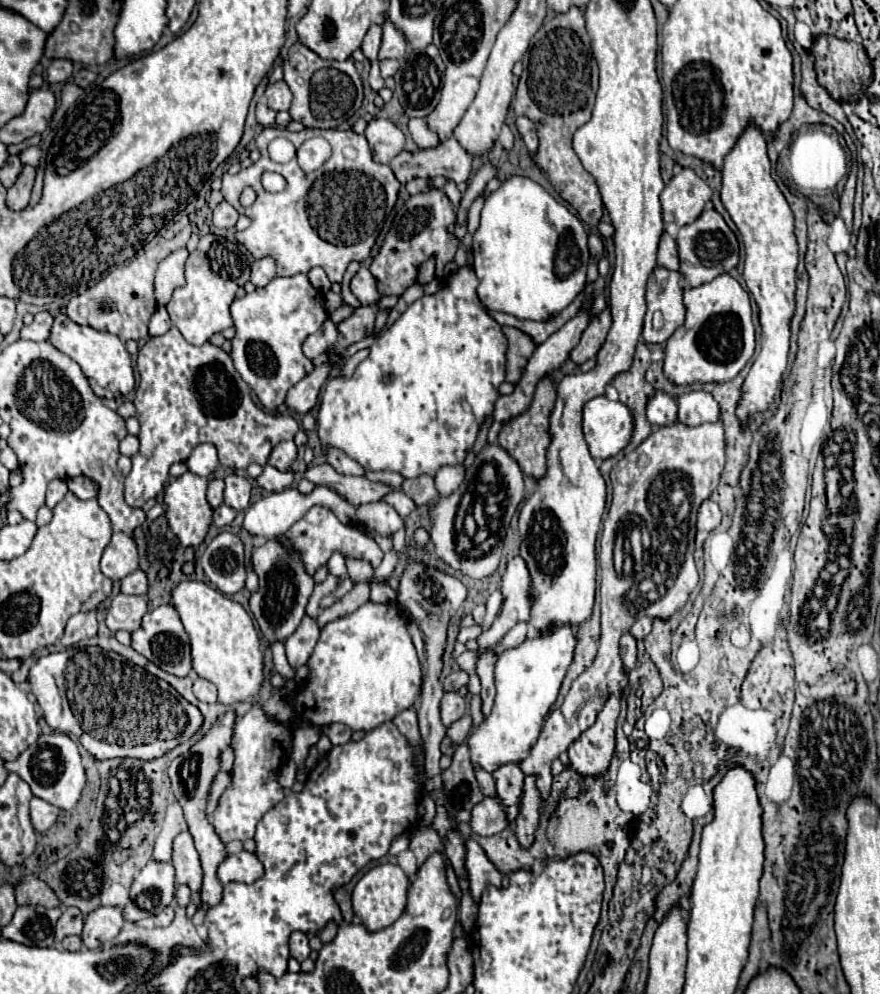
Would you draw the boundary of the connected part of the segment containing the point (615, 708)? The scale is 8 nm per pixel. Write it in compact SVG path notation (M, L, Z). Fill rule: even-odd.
M610 695L596 723L582 733L582 737L568 749L568 765L582 777L598 777L608 771L616 747L616 719L620 713L620 699Z

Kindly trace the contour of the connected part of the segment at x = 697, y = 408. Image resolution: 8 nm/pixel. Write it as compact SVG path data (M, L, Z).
M690 391L678 397L678 419L688 427L702 423L716 423L720 409L714 397L706 391Z

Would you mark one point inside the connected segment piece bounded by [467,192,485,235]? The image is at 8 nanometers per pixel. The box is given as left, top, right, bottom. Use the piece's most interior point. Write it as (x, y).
(474, 212)

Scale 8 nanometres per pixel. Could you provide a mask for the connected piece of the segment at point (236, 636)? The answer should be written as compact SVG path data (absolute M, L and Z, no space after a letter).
M202 581L180 583L172 593L172 605L190 635L192 669L198 677L218 687L218 703L234 705L254 697L264 683L264 653L260 649L260 635L246 609Z

